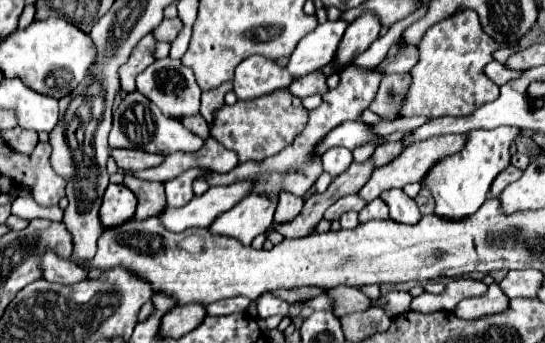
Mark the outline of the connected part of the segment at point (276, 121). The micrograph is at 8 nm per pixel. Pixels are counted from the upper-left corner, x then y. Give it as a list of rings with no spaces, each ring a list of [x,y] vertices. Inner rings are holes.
[[[283,87],[251,101],[237,101],[235,105],[219,107],[211,123],[211,137],[227,149],[237,151],[239,161],[265,159],[291,145],[293,139],[305,129],[307,121],[309,111],[303,107],[301,97],[295,97],[287,87]]]

